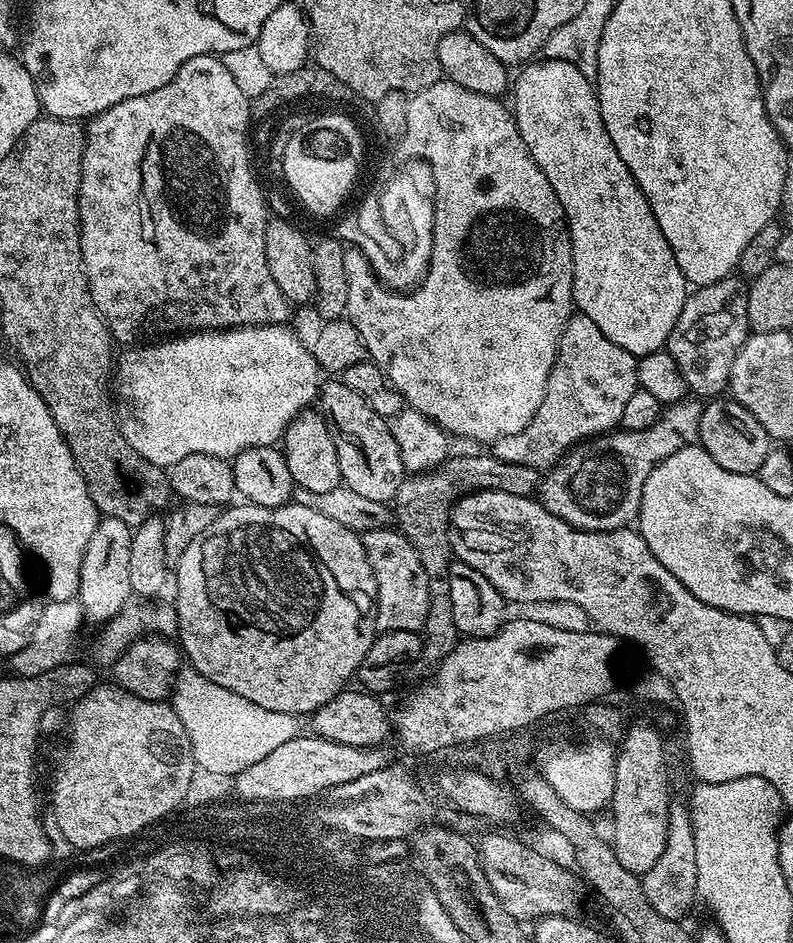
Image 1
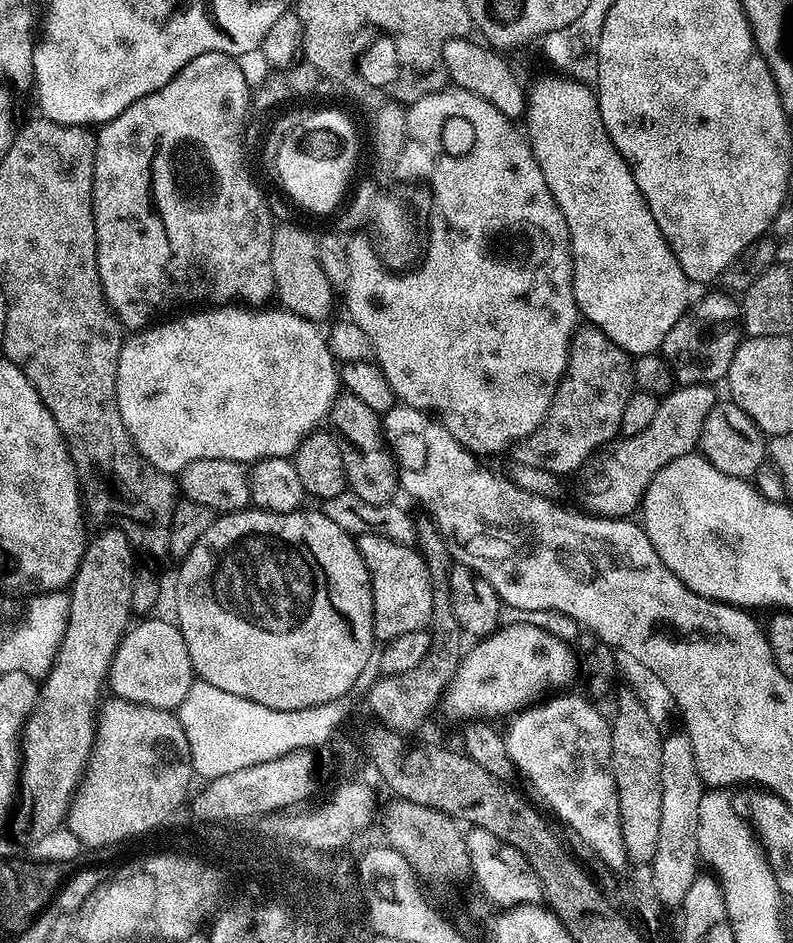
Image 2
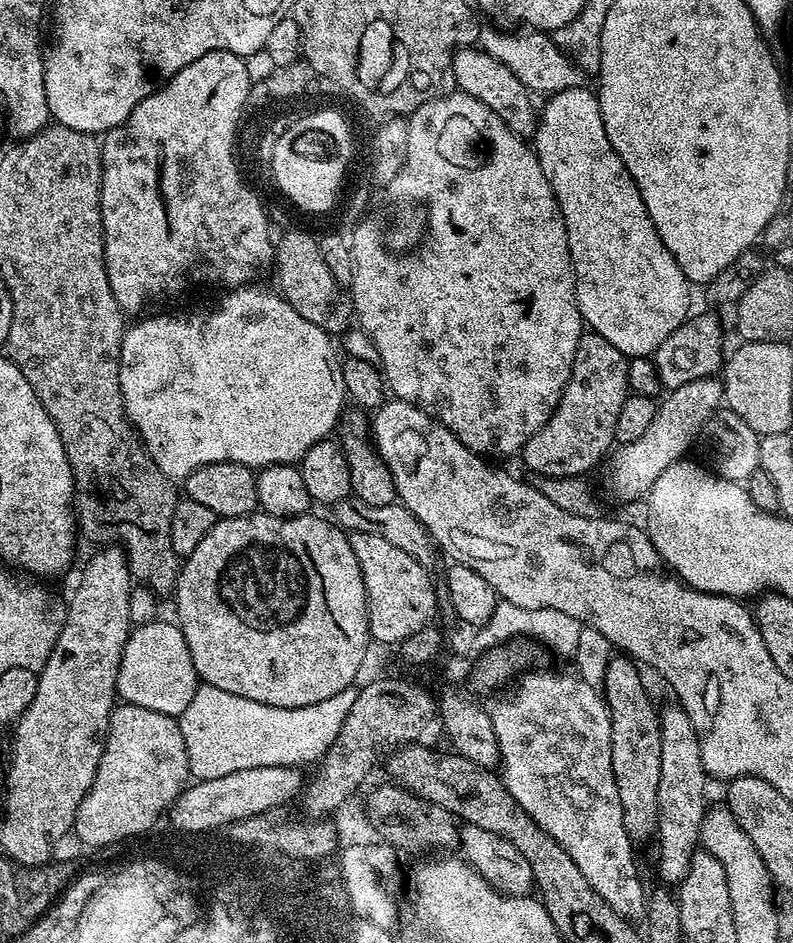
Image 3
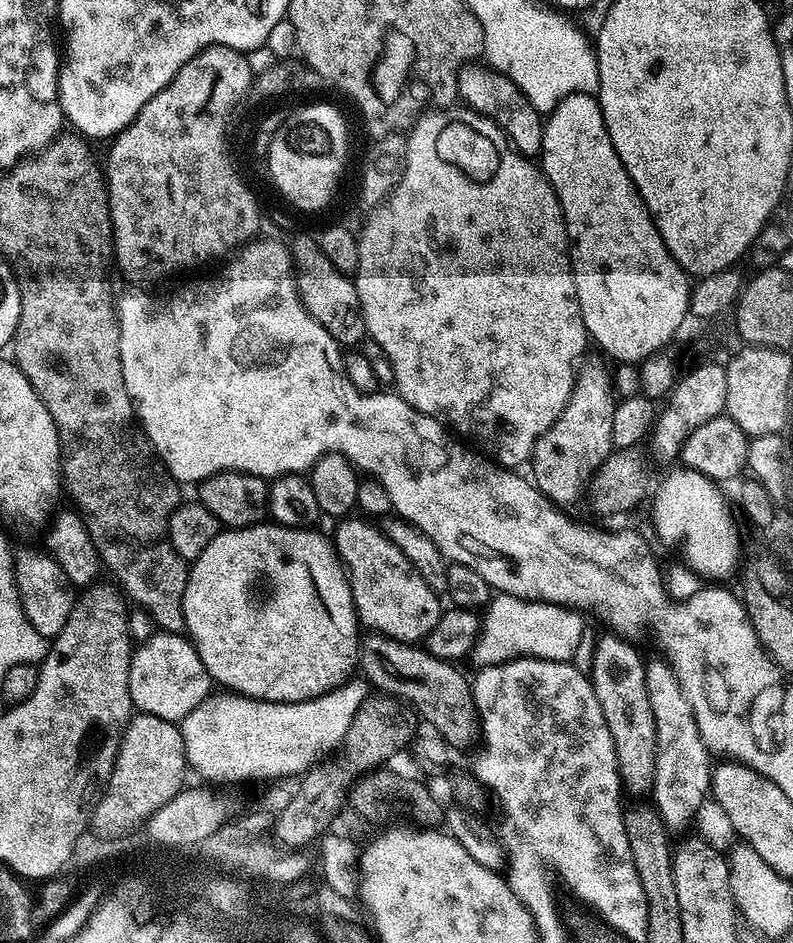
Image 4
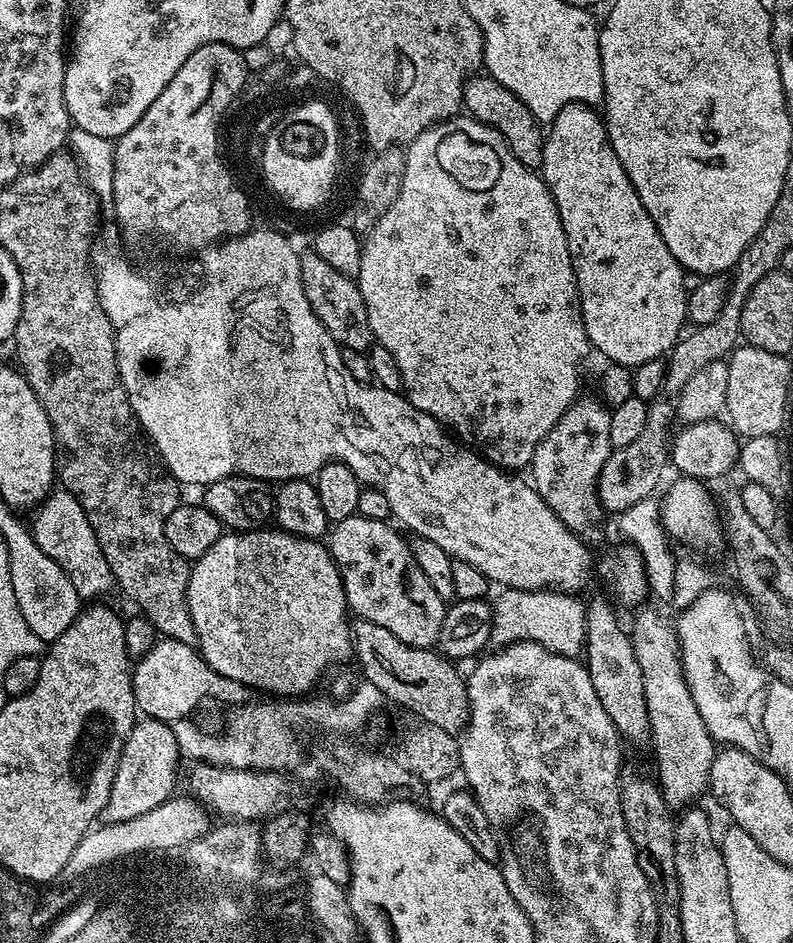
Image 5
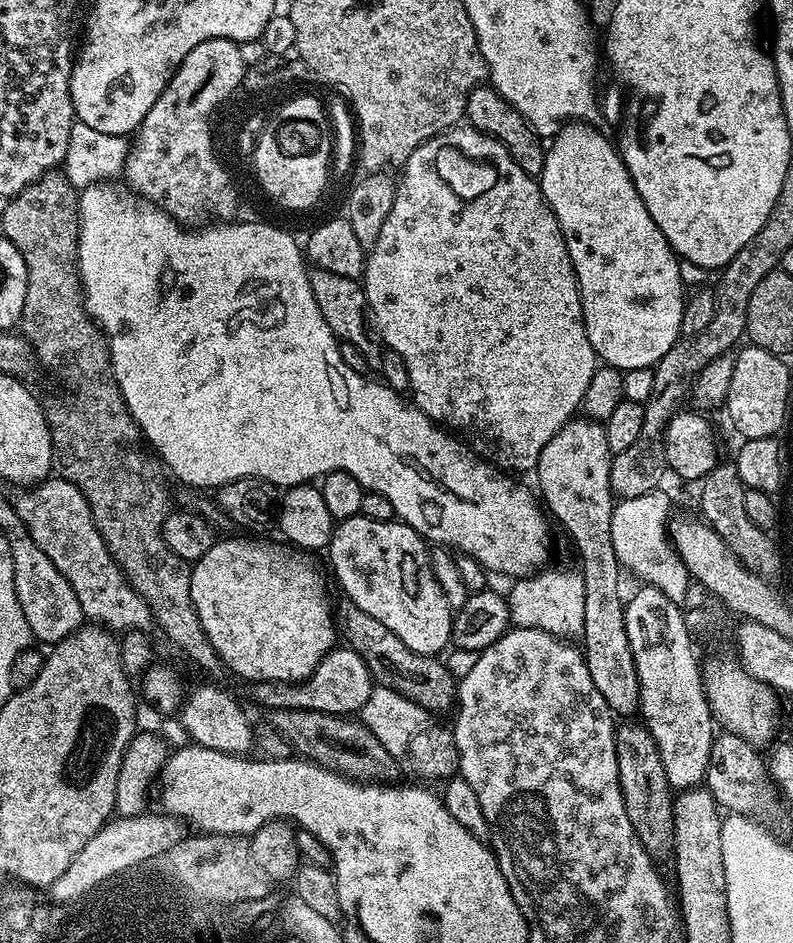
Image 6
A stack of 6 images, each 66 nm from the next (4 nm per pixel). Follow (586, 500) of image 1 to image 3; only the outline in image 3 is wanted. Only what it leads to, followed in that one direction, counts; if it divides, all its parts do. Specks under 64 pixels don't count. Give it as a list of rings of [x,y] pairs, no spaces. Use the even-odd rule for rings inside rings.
[[[707,376],[671,389],[667,395],[659,401],[654,422],[650,422],[642,438],[629,444],[619,445],[611,453],[612,465],[608,468],[608,488],[620,500],[647,497],[658,474],[662,474],[666,466],[676,463],[677,460],[683,460],[689,455],[688,451],[691,450],[692,443],[696,439],[698,441],[701,439],[705,424],[721,407],[724,385],[716,376]]]

